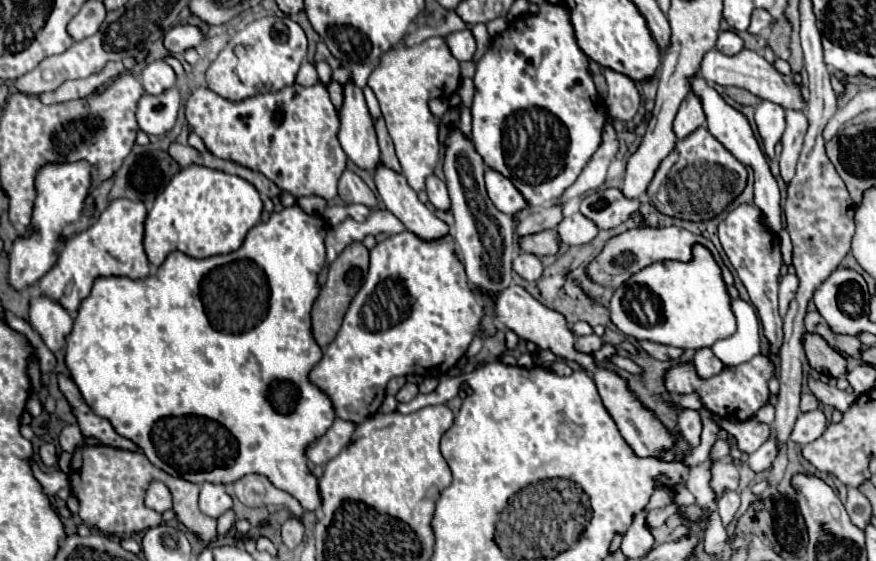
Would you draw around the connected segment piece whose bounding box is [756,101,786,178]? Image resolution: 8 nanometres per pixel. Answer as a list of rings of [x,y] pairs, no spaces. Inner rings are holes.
[[[762,101],[756,107],[756,127],[762,137],[764,152],[769,158],[769,167],[776,178],[779,175],[778,158],[775,153],[776,143],[784,133],[784,107],[772,101]]]

